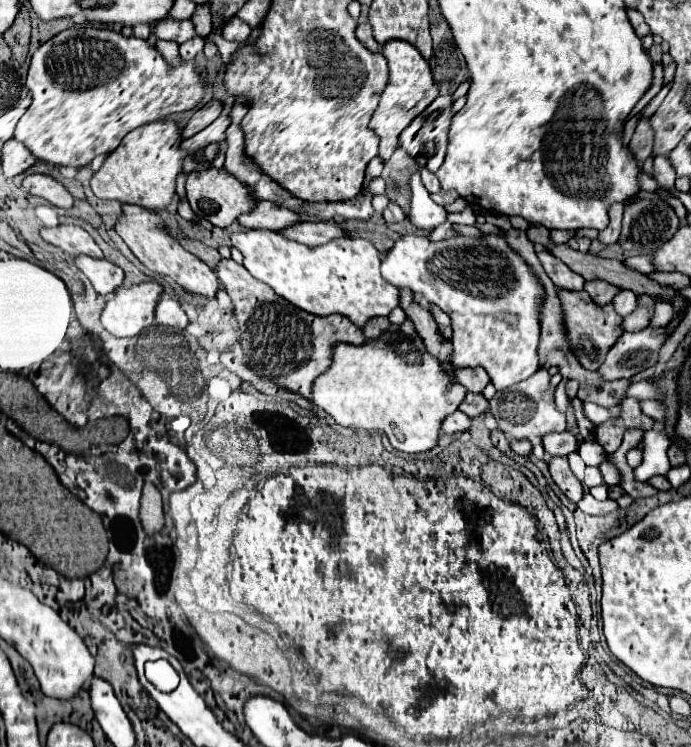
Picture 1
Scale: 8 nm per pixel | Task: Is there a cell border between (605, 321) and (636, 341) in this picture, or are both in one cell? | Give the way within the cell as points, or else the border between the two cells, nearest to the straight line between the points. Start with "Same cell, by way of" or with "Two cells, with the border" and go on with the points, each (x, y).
Two cells, with the border (598, 371), (604, 364), (609, 350), (616, 344), (616, 341), (619, 340), (624, 332)

